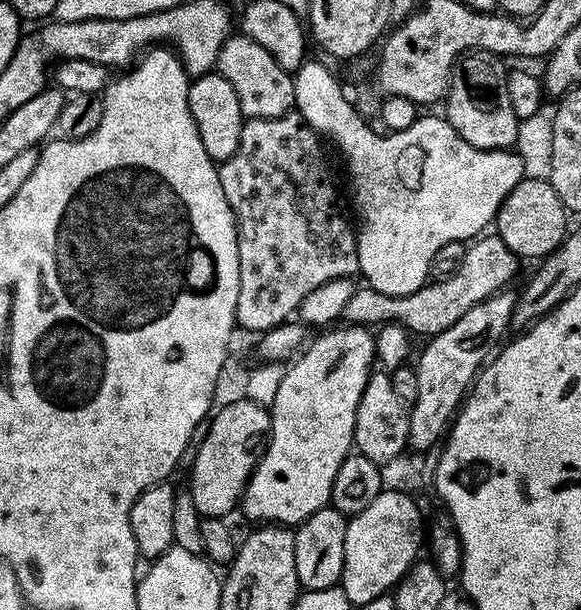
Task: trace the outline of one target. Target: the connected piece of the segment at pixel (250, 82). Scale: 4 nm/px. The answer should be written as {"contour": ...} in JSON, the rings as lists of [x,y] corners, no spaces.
{"contour":[[[242,33],[232,34],[219,50],[218,74],[233,85],[237,101],[241,101],[241,113],[247,119],[281,117],[295,106],[295,80],[292,72],[281,69],[269,49],[261,49],[257,41]]]}

